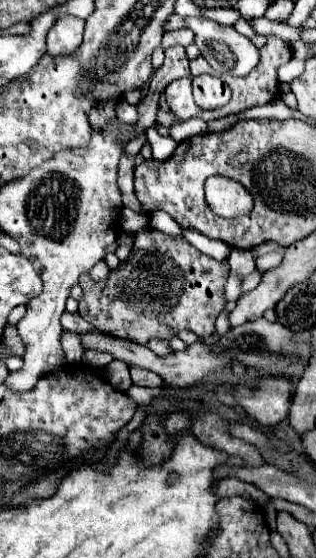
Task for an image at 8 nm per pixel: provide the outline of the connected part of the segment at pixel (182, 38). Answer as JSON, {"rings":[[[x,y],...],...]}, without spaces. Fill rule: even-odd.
{"rings":[[[179,29],[179,31],[165,33],[161,45],[163,45],[163,49],[167,49],[171,45],[183,45],[183,47],[187,47],[191,43],[195,43],[195,33],[191,29]]]}

